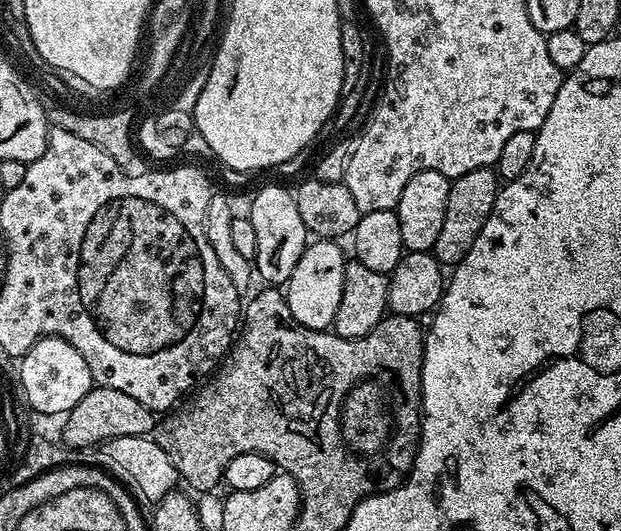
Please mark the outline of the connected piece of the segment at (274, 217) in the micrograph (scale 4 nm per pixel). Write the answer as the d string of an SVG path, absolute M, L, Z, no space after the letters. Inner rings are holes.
M264 187L252 199L252 208L246 211L246 218L254 225L254 234L258 241L254 271L268 285L287 284L294 273L294 265L308 247L310 236L306 225L302 225L302 216L298 214L296 196L284 187Z

